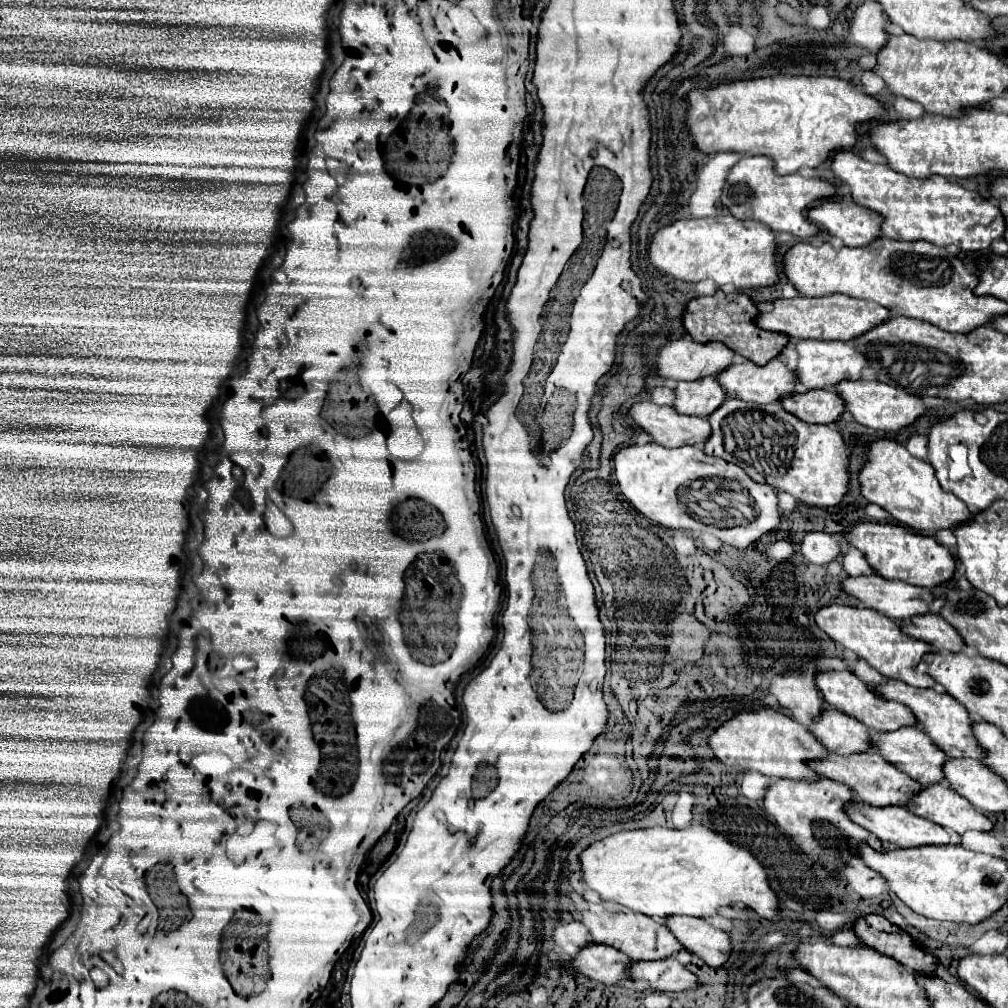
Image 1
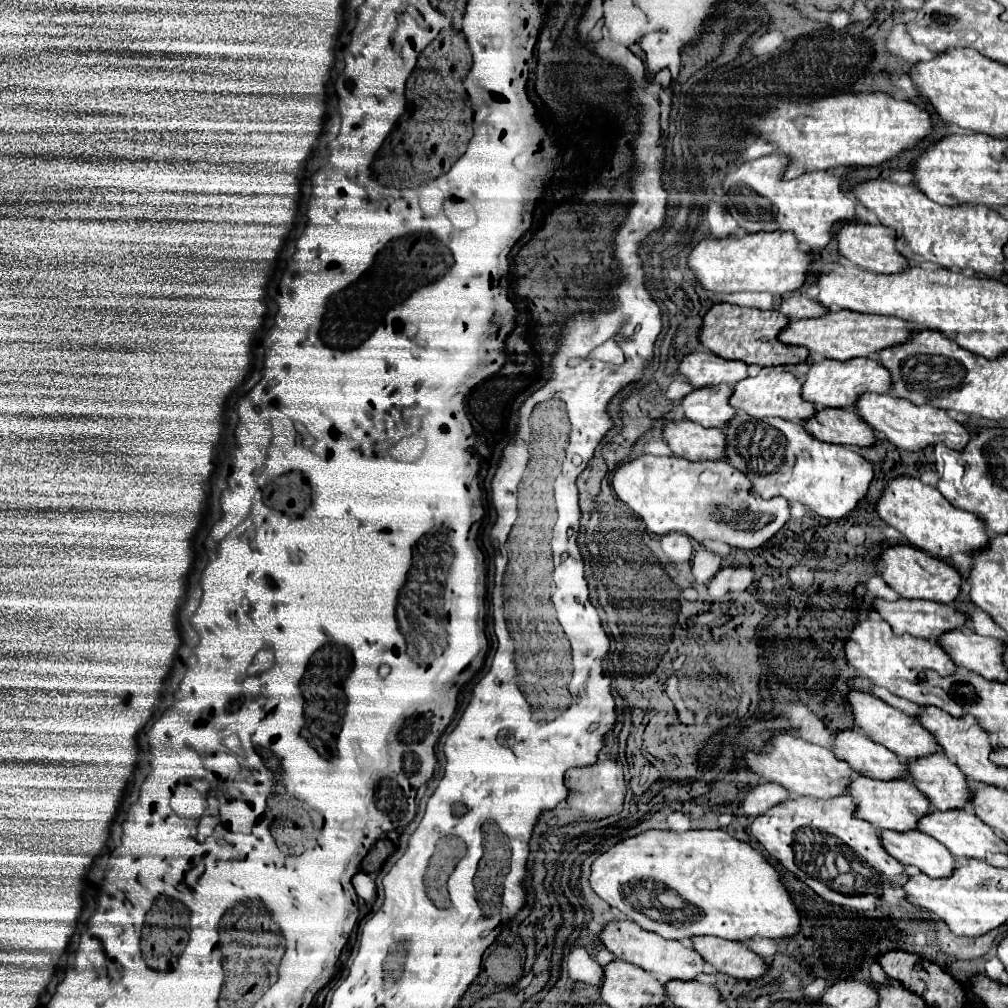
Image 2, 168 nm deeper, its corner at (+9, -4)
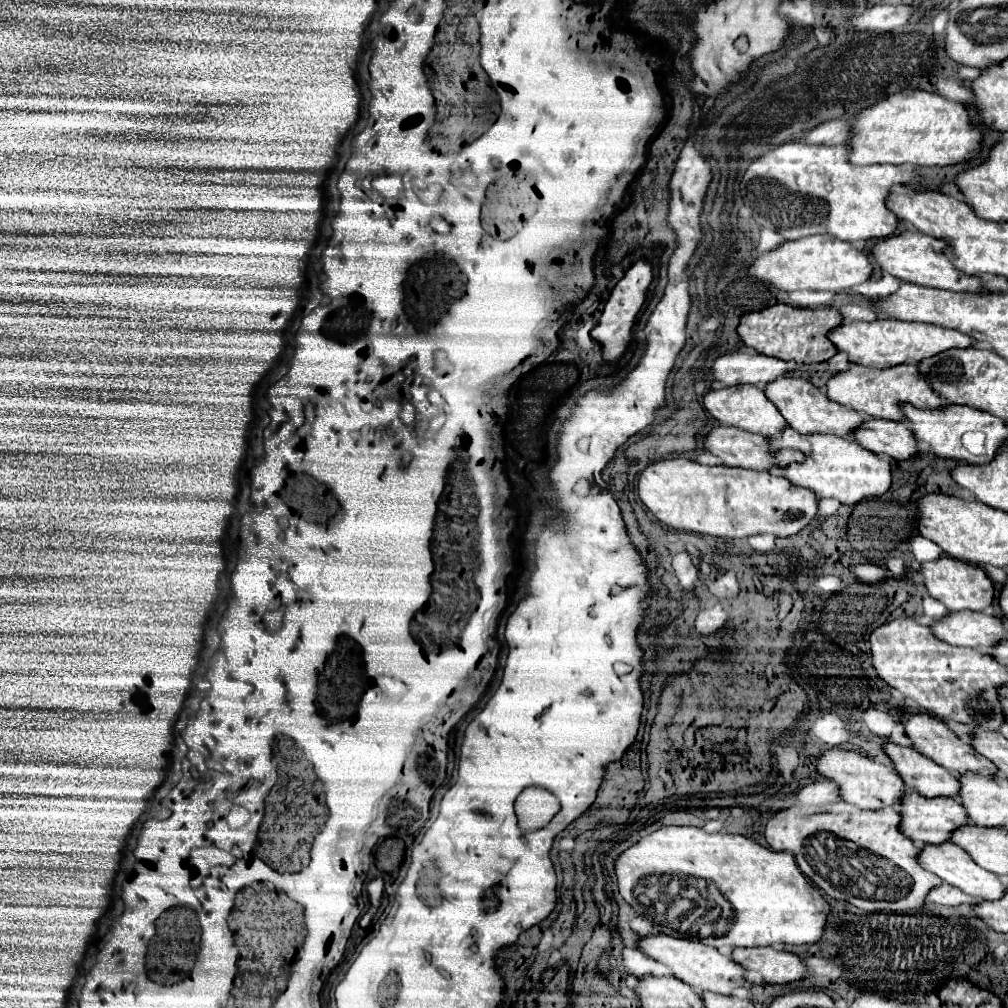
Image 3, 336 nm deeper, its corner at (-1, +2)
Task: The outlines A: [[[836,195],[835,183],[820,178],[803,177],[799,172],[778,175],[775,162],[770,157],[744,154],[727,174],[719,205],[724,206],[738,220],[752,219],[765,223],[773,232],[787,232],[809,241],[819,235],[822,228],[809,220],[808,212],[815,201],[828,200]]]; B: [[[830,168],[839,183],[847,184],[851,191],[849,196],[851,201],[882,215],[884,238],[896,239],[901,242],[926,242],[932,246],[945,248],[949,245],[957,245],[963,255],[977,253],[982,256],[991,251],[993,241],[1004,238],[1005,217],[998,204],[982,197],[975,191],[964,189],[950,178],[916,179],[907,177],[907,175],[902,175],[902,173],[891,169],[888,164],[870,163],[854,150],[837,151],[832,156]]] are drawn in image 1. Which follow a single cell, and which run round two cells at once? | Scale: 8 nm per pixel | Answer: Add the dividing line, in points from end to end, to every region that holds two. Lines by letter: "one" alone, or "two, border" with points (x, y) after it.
A: one
B: one

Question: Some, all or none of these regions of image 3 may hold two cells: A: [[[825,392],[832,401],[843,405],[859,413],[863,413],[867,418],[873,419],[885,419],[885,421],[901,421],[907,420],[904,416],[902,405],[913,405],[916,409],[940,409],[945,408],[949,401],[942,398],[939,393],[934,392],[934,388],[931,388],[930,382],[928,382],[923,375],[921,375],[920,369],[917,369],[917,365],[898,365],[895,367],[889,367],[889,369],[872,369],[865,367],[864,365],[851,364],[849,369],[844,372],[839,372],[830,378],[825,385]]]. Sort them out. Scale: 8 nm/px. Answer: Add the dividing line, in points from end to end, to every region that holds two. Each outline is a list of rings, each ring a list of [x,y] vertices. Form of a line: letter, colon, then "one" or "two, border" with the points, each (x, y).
A: one

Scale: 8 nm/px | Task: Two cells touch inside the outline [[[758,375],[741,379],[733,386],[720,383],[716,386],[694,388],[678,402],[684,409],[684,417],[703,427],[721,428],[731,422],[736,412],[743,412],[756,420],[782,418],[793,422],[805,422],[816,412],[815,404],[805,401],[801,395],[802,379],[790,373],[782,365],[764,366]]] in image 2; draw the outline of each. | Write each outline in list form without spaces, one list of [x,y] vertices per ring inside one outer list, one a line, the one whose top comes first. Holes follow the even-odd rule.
[[[782,365],[764,366],[758,375],[748,376],[733,385],[729,403],[736,412],[743,412],[756,420],[782,418],[793,422],[805,422],[816,412],[815,404],[805,401],[801,395],[802,379],[790,373]]]
[[[720,383],[716,386],[694,388],[678,402],[684,417],[703,427],[721,428],[731,422],[736,410],[729,403],[733,386]]]

